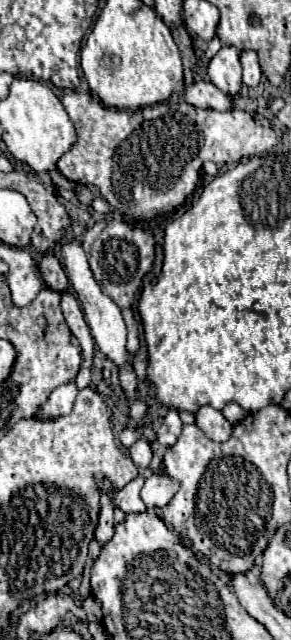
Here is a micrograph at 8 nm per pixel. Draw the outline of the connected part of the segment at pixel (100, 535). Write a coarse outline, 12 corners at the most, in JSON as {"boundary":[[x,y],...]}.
{"boundary":[[102,495],[96,541],[106,545],[114,537],[114,505]]}

